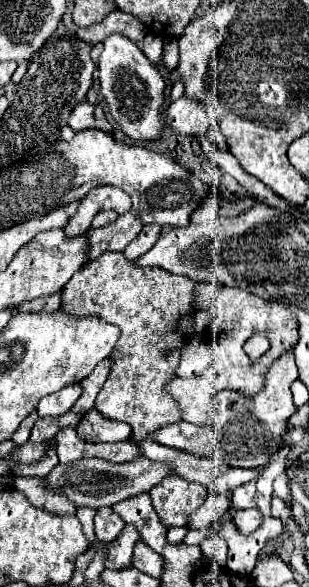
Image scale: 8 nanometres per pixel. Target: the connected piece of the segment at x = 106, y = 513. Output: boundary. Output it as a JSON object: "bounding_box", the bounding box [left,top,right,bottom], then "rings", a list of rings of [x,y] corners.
{"bounding_box":[95,507,125,543],"rings":[[[111,507],[99,509],[95,515],[95,537],[97,537],[97,541],[101,541],[101,543],[111,541],[113,537],[119,535],[123,525],[125,525],[125,521]]]}

